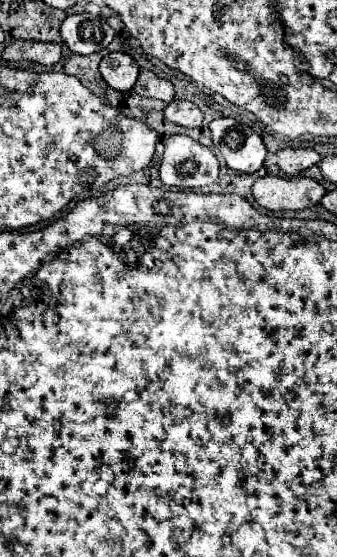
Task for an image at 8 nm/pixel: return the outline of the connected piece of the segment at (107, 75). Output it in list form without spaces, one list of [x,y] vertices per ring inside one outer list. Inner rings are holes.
[[[109,52],[101,64],[99,64],[99,72],[103,76],[103,80],[113,88],[113,90],[131,90],[137,74],[139,74],[139,66],[137,62],[129,56],[129,54],[121,54],[121,52]]]

